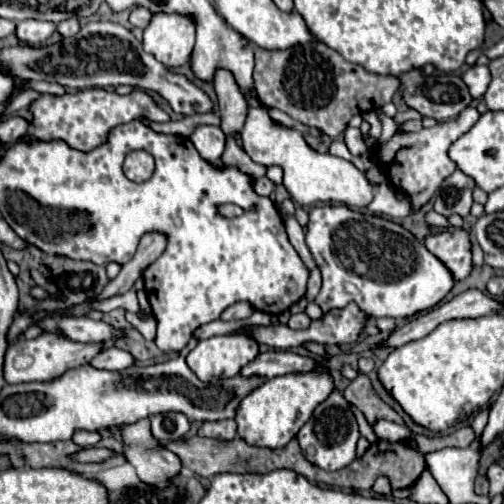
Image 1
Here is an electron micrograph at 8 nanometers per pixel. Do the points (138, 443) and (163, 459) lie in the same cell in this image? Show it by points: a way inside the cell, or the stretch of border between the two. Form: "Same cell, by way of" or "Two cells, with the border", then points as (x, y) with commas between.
Same cell, by way of (149, 453)

